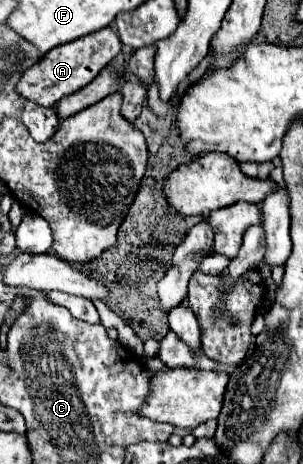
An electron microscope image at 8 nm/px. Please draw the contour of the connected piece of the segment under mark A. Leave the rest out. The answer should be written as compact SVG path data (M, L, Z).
M111 27L95 31L93 35L85 35L83 39L77 39L73 43L55 47L53 51L49 51L49 55L45 55L39 63L29 67L21 75L21 81L17 83L17 93L43 107L53 107L59 99L89 85L119 51L121 51L121 39Z

